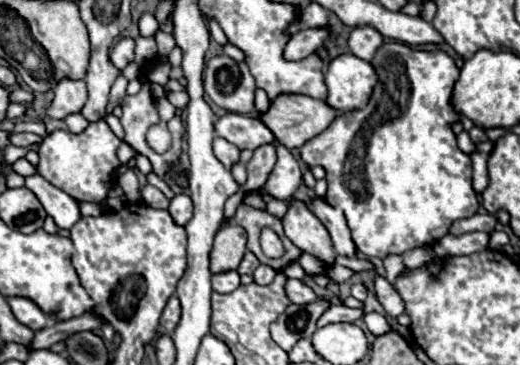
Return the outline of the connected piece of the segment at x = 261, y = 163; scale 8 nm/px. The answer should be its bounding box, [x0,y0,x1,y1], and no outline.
[225,145,275,217]

